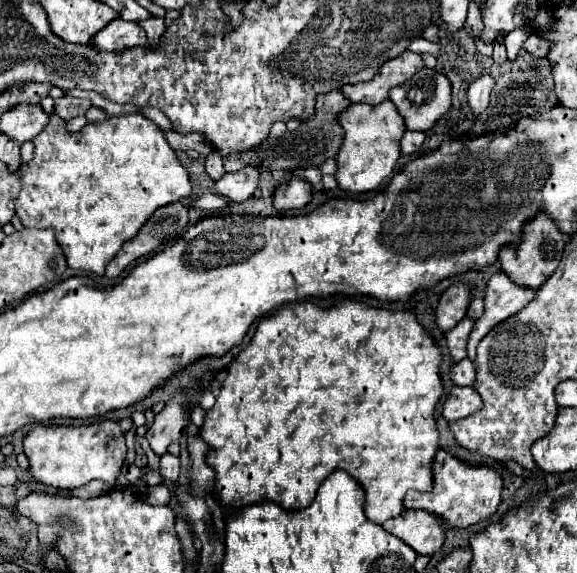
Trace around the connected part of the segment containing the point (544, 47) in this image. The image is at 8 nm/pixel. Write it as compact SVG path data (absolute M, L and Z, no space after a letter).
M532 32L530 38L524 42L524 50L534 58L546 58L548 50L550 50L550 42L546 38L538 36L536 32Z

